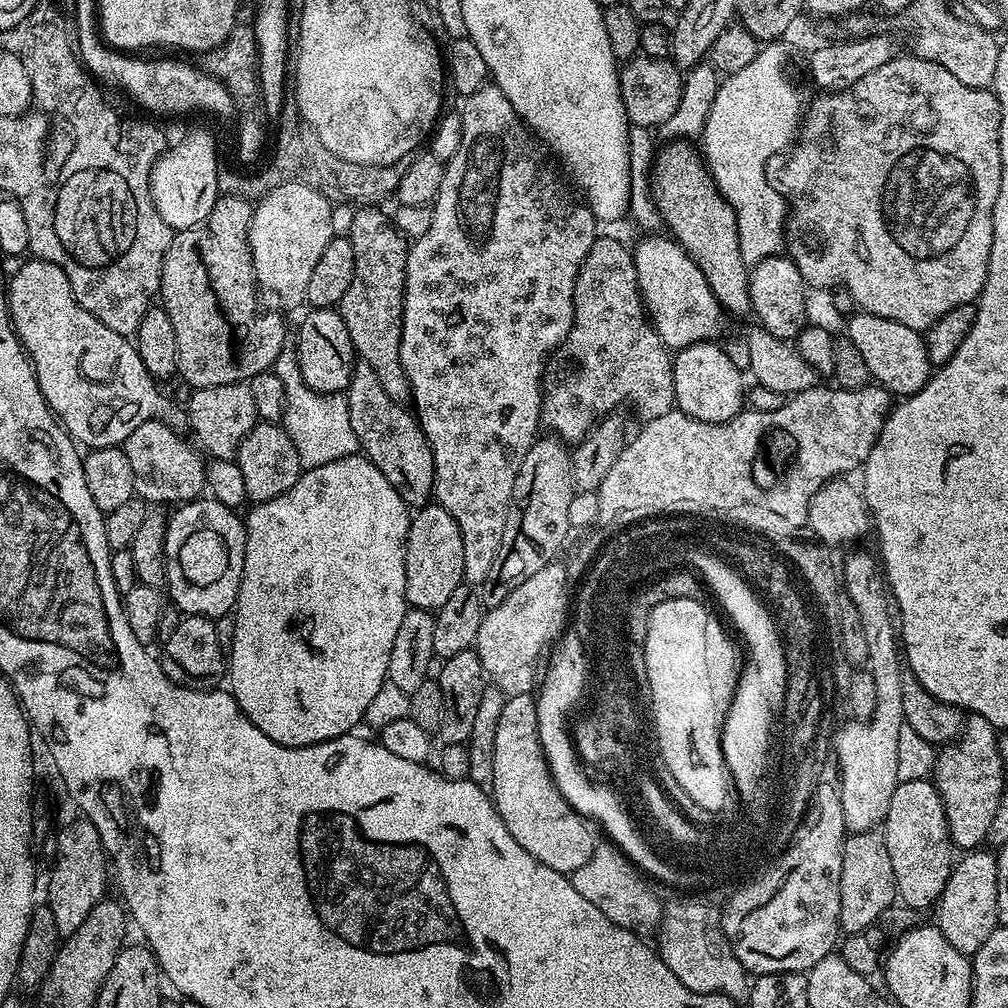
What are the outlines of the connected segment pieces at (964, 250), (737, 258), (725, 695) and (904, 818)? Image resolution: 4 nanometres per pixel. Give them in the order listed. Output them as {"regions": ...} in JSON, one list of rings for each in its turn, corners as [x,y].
{"regions":[[[[901,54],[886,62],[886,66],[878,66],[878,70],[858,78],[854,86],[842,92],[824,92],[812,105],[809,103],[803,109],[799,133],[786,155],[769,158],[767,178],[770,186],[787,201],[786,255],[796,263],[804,281],[809,285],[842,286],[852,296],[857,309],[902,322],[902,326],[910,326],[910,330],[923,334],[942,318],[942,314],[954,310],[954,306],[973,303],[984,289],[990,266],[994,202],[1002,182],[1000,103],[996,101],[995,91],[965,86],[946,70],[946,66],[938,66],[938,62],[923,60],[914,54]]],[[[668,142],[655,153],[650,173],[650,187],[653,202],[660,212],[663,227],[669,228],[671,235],[677,244],[684,249],[690,259],[702,270],[714,298],[718,298],[725,313],[736,316],[749,315],[752,312],[752,303],[748,293],[748,274],[750,265],[742,258],[738,240],[738,222],[735,220],[735,212],[729,206],[726,198],[720,193],[718,186],[712,180],[708,166],[702,159],[701,153],[691,148],[688,142]]],[[[674,598],[654,606],[648,616],[648,633],[646,634],[644,653],[646,662],[652,668],[652,691],[654,693],[654,715],[660,720],[660,759],[672,771],[671,783],[676,788],[686,790],[698,806],[706,810],[723,814],[734,804],[732,777],[728,773],[726,762],[718,762],[718,745],[716,745],[716,725],[723,724],[727,718],[728,708],[736,692],[737,673],[712,672],[708,664],[717,660],[724,668],[732,668],[736,660],[732,657],[732,644],[720,624],[704,609],[705,605],[690,598]]],[[[901,780],[890,798],[890,810],[886,810],[882,825],[886,850],[890,854],[890,866],[894,866],[896,894],[901,901],[905,900],[912,908],[931,909],[937,903],[952,873],[954,863],[954,845],[946,822],[946,810],[938,794],[935,783],[927,780]]]]}

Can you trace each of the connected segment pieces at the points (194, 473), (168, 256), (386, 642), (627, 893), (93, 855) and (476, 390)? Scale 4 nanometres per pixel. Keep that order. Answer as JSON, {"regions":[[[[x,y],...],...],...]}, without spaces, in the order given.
{"regions":[[[[150,419],[141,423],[122,445],[134,471],[134,494],[148,504],[156,506],[159,505],[156,503],[166,501],[180,504],[199,497],[205,491],[205,459],[178,433],[167,422]]],[[[217,196],[216,205],[210,210],[208,217],[201,224],[179,229],[173,235],[170,246],[162,258],[162,274],[160,275],[158,300],[166,310],[166,314],[170,314],[170,323],[174,325],[174,338],[178,342],[176,370],[179,379],[182,378],[189,384],[189,389],[195,390],[198,388],[209,388],[210,386],[226,386],[227,384],[238,384],[251,381],[253,378],[263,377],[275,365],[281,352],[285,351],[283,318],[278,313],[271,312],[268,308],[260,308],[261,293],[258,291],[258,285],[256,283],[256,271],[252,265],[252,255],[250,254],[250,246],[248,245],[248,231],[246,230],[246,224],[250,224],[246,220],[252,220],[252,210],[253,205],[241,196]]],[[[363,454],[347,456],[346,458],[338,458],[334,462],[326,462],[326,466],[318,466],[304,470],[292,489],[282,493],[281,496],[273,498],[270,501],[262,501],[253,503],[252,509],[246,515],[246,546],[244,547],[244,569],[242,570],[242,578],[240,579],[240,589],[236,595],[236,606],[234,609],[234,617],[236,621],[232,624],[232,648],[230,644],[230,659],[226,664],[226,676],[232,685],[230,691],[232,697],[238,702],[238,706],[244,711],[244,717],[250,722],[254,722],[254,726],[258,726],[258,730],[262,730],[262,734],[266,734],[270,738],[274,738],[274,742],[278,742],[282,746],[290,746],[291,748],[301,748],[307,744],[320,744],[324,740],[333,740],[339,736],[347,736],[353,731],[352,728],[356,723],[363,721],[367,714],[367,706],[374,699],[374,694],[382,689],[382,684],[387,681],[388,667],[390,666],[390,650],[394,650],[394,637],[398,634],[398,626],[402,623],[406,611],[406,566],[404,565],[404,547],[406,546],[406,538],[408,537],[408,521],[410,519],[409,505],[405,504],[404,499],[398,494],[398,490],[394,490],[394,486],[390,486],[390,482],[386,482],[386,474],[382,474],[382,470],[378,470],[378,466],[374,466],[368,461],[368,457]]],[[[611,842],[597,843],[594,854],[578,870],[570,874],[574,890],[593,906],[598,906],[610,922],[635,932],[641,938],[648,938],[659,929],[662,919],[662,904],[652,893],[649,881],[638,871],[635,864]]],[[[77,818],[72,820],[56,836],[56,861],[52,864],[52,877],[48,880],[48,897],[46,903],[54,914],[54,923],[58,925],[61,937],[74,934],[82,922],[86,922],[86,914],[94,910],[100,900],[105,899],[104,887],[110,884],[110,861],[102,846],[102,838],[98,838],[98,830],[89,820]]],[[[485,82],[481,88],[474,90],[474,94],[463,97],[462,103],[464,108],[459,109],[462,122],[462,146],[458,146],[458,154],[454,154],[454,158],[446,161],[442,186],[430,208],[432,211],[430,228],[421,237],[416,238],[407,249],[399,358],[402,370],[408,379],[411,407],[434,454],[435,503],[441,504],[454,518],[454,522],[458,522],[458,530],[462,534],[464,579],[473,586],[480,586],[490,574],[490,569],[494,567],[494,558],[498,558],[498,546],[502,546],[502,534],[506,530],[506,514],[512,501],[516,475],[530,446],[538,439],[538,433],[541,431],[539,428],[542,428],[544,406],[542,381],[546,376],[546,365],[553,353],[563,344],[566,334],[572,329],[576,319],[576,307],[572,305],[576,275],[598,239],[598,231],[596,232],[598,221],[596,215],[589,210],[587,203],[571,187],[568,189],[564,185],[565,177],[563,175],[560,177],[556,173],[557,165],[555,163],[552,165],[548,161],[549,153],[545,145],[537,139],[532,129],[525,124],[524,119],[516,113],[514,106],[510,106],[510,98],[502,94],[500,87],[494,83]]]]}

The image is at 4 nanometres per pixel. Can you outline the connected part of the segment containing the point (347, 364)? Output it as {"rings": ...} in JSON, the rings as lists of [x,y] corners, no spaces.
{"rings":[[[336,308],[308,310],[304,321],[300,324],[300,329],[296,332],[294,351],[306,386],[310,386],[315,392],[347,393],[358,357],[352,347],[346,322],[343,321]]]}

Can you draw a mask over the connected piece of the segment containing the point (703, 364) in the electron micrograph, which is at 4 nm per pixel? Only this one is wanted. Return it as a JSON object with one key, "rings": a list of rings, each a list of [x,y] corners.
{"rings":[[[701,342],[691,344],[679,349],[675,353],[672,362],[672,373],[674,374],[674,390],[676,391],[675,407],[685,412],[690,418],[698,418],[702,422],[714,422],[721,424],[730,418],[734,418],[746,404],[746,383],[745,377],[734,366],[724,353],[723,347],[716,342]]]}

